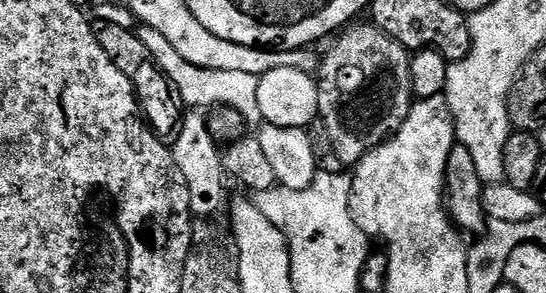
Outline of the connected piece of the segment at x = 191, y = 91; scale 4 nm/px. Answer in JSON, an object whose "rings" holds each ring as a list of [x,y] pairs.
{"rings":[[[156,26],[142,27],[139,35],[143,46],[147,46],[149,55],[153,57],[153,61],[169,77],[177,95],[181,98],[182,105],[226,104],[239,110],[249,126],[262,123],[261,111],[259,110],[258,73],[244,72],[243,70],[209,70],[195,66],[191,62],[187,62],[187,58],[183,58],[183,54],[179,54],[179,50],[175,50],[175,46],[171,46],[171,42],[167,42],[167,38],[163,38],[163,34],[159,34]]]}

